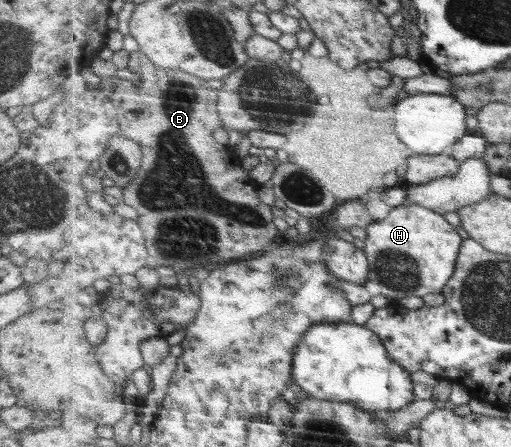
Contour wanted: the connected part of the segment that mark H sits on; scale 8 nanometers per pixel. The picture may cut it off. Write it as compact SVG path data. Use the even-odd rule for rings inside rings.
M404 204L394 207L386 218L375 221L366 230L368 237L365 240L364 250L370 258L370 268L372 268L368 285L372 297L383 295L392 302L398 302L404 297L424 298L432 293L445 292L445 287L455 275L465 239L443 213L420 204Z

